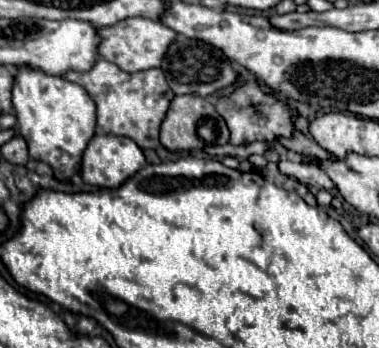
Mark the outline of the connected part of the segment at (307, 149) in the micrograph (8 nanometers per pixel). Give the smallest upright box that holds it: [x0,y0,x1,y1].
[279,117,337,161]

